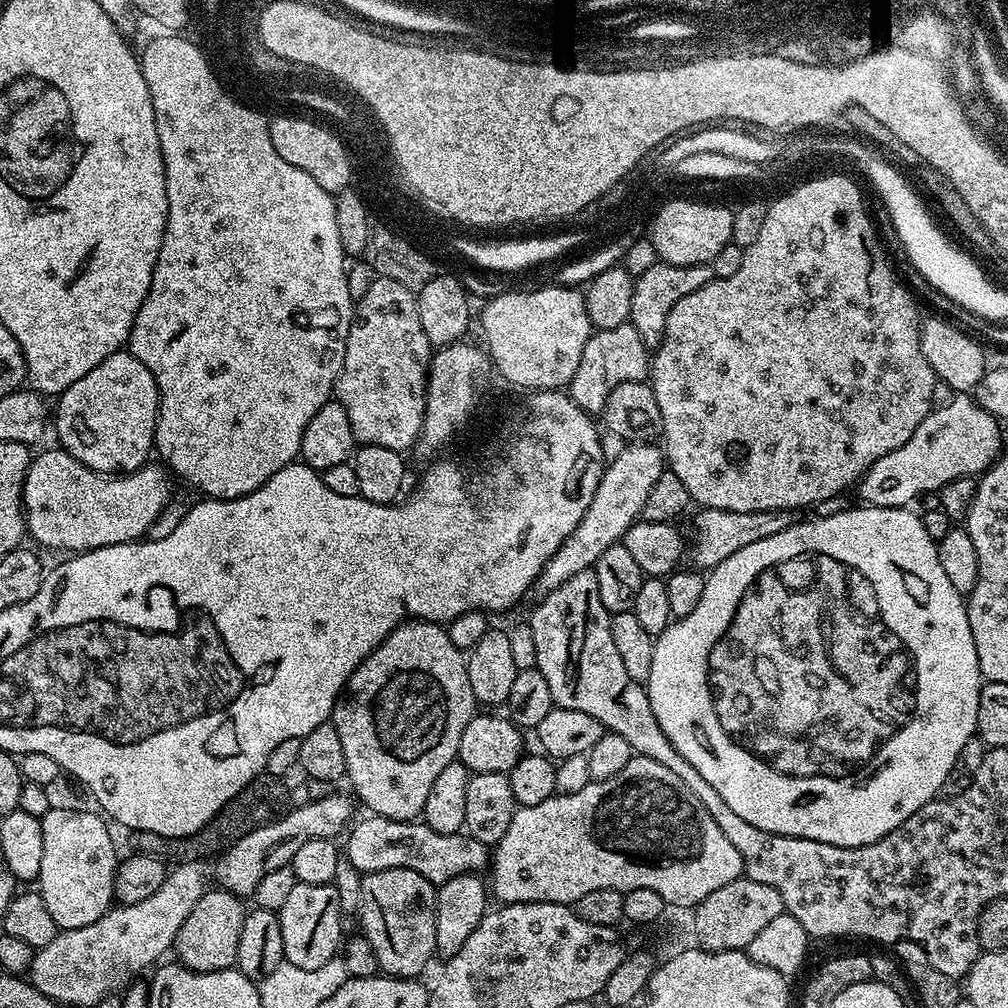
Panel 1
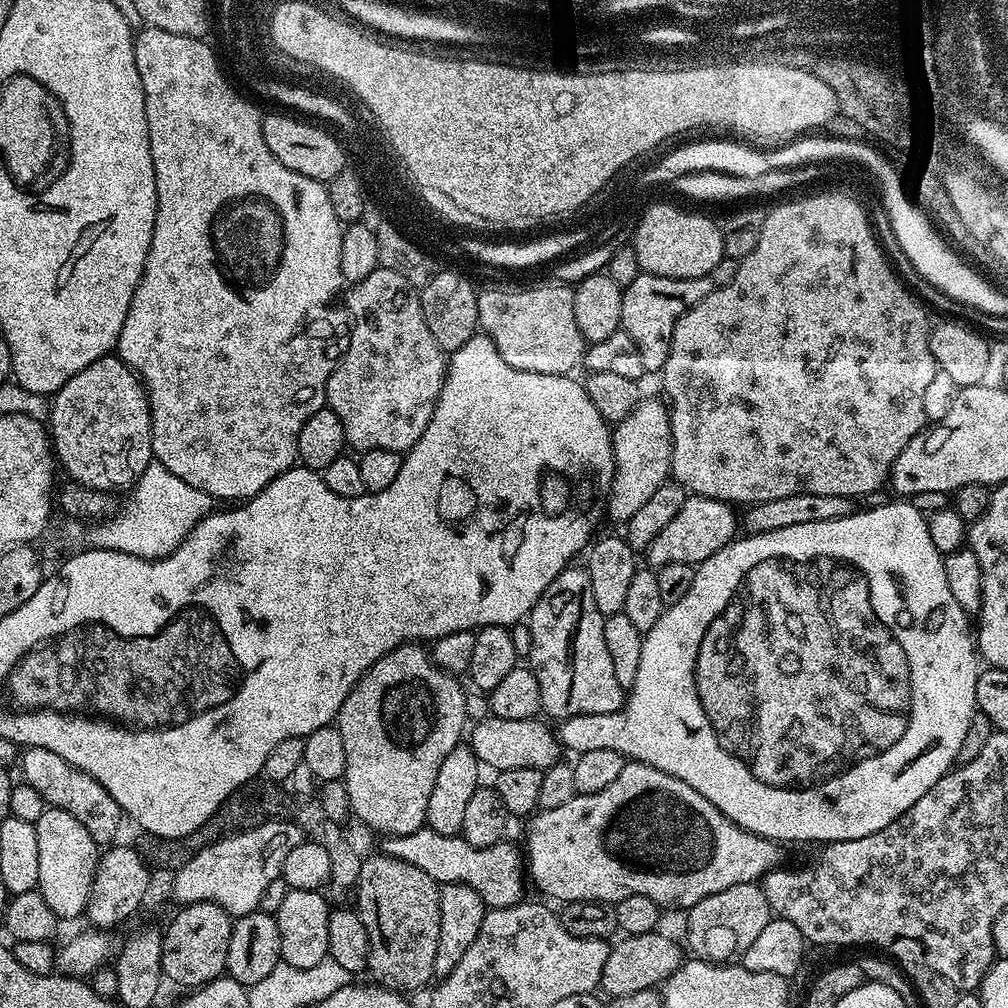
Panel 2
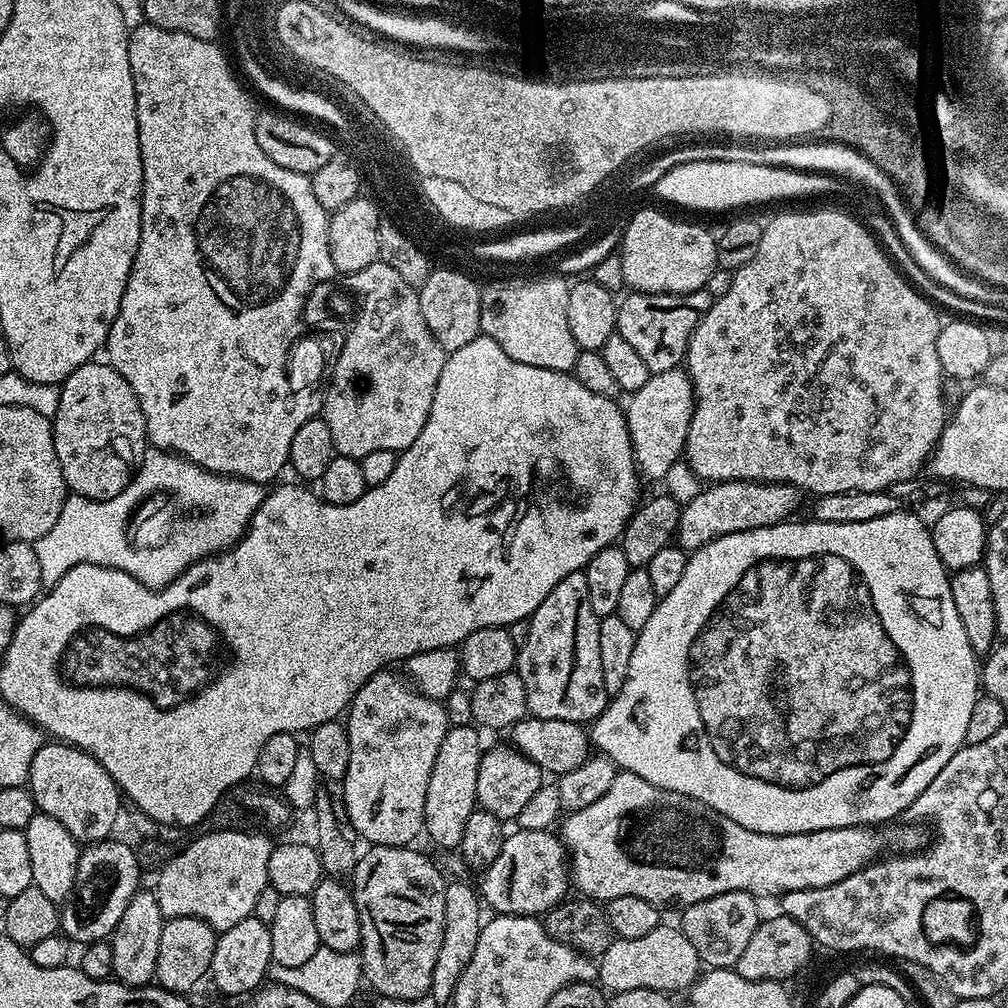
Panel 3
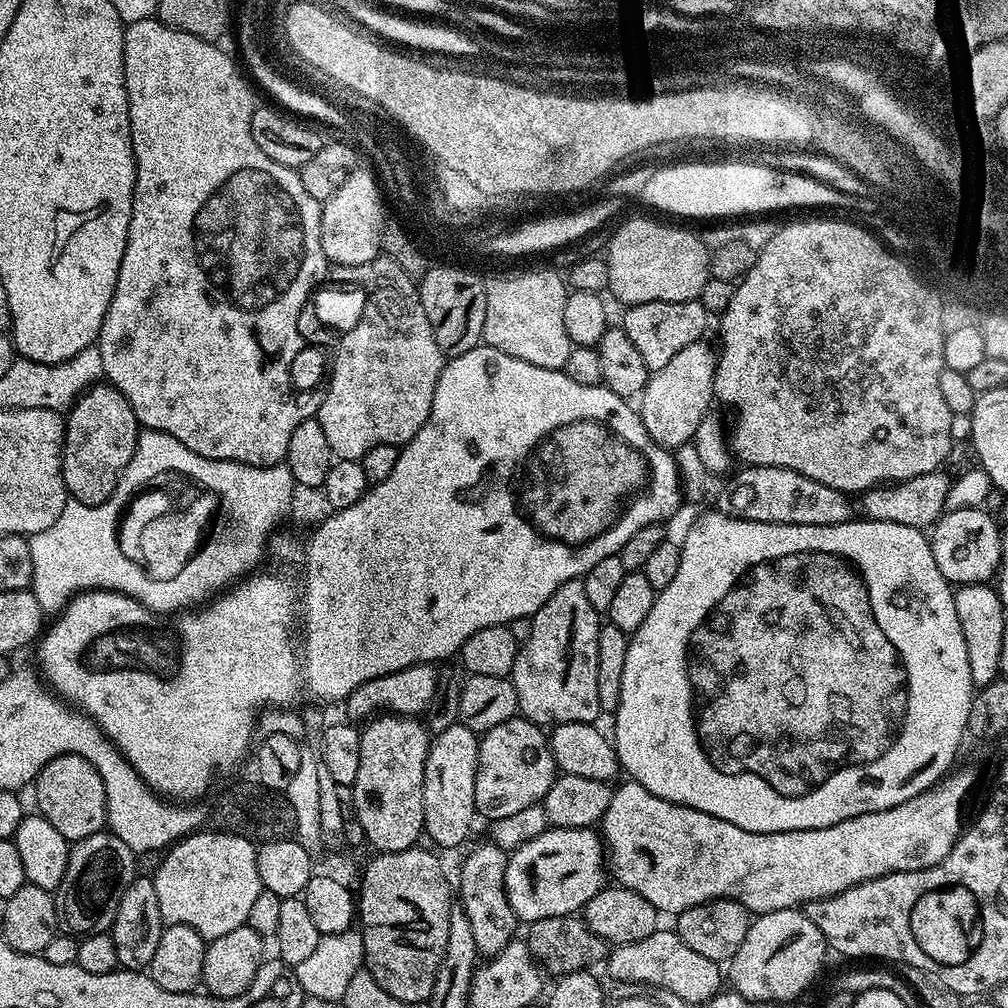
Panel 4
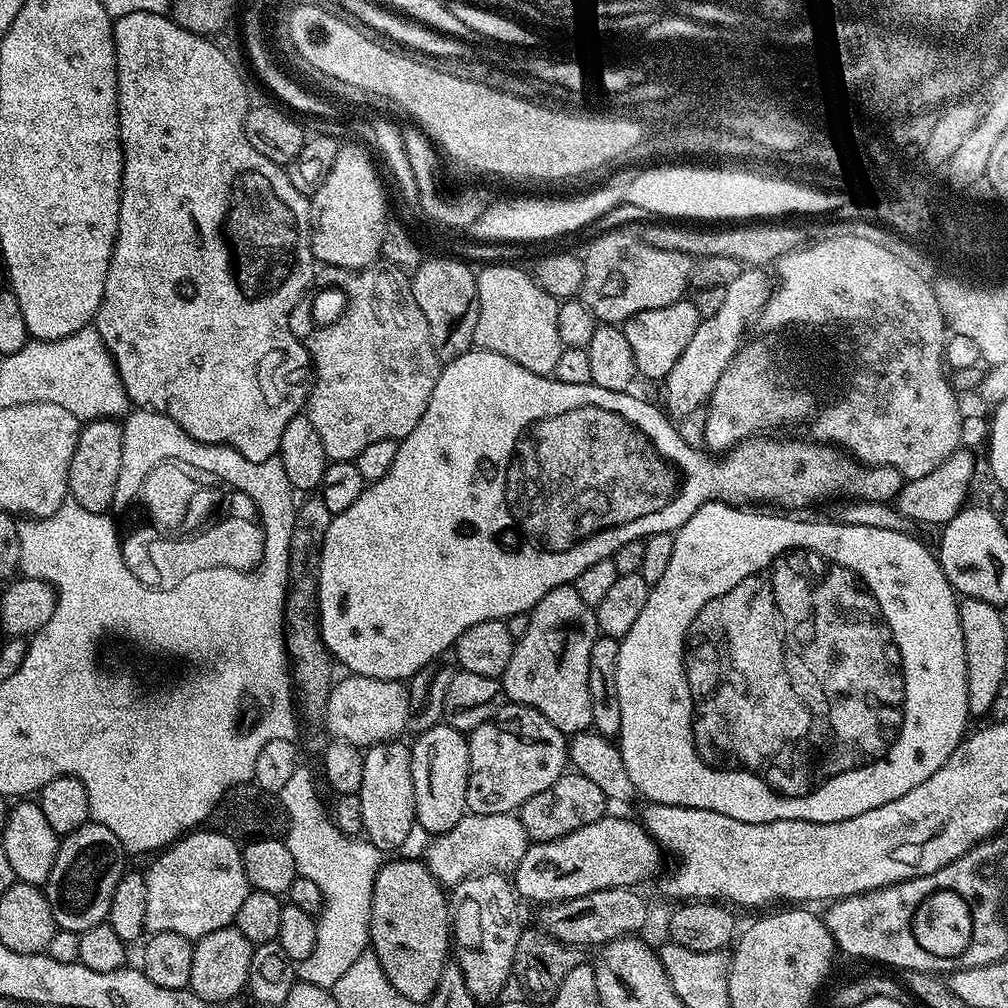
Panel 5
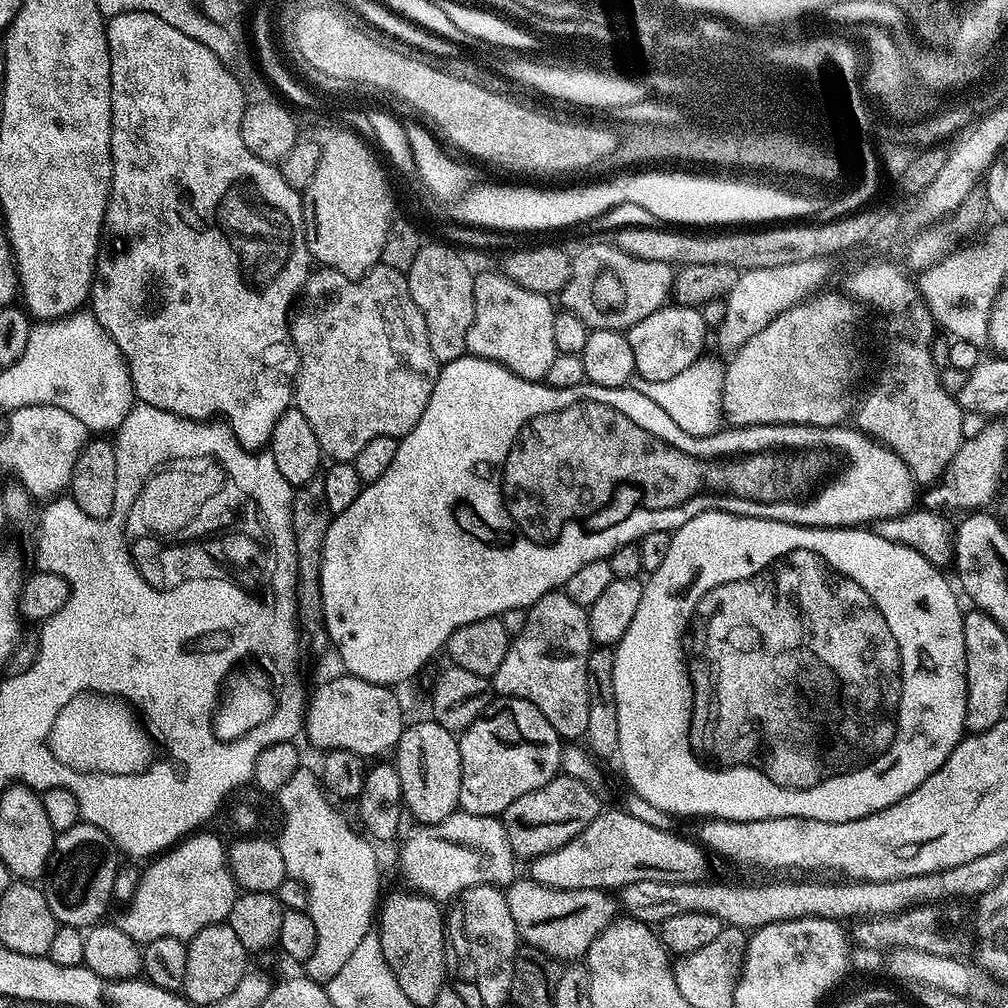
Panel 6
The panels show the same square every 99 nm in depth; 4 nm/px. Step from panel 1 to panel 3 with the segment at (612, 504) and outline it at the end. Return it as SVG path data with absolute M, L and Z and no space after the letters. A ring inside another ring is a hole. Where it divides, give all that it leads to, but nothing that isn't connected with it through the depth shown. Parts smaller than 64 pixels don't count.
M683 367L654 372L649 375L646 386L631 393L627 400L628 433L637 469L647 479L649 476L652 480L660 480L675 466L676 459L684 456L684 443L688 437L690 418L696 405L692 379Z

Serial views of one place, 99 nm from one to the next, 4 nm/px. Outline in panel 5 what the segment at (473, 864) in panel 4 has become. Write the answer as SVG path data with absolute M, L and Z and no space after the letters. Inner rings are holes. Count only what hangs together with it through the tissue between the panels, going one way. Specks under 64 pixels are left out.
M482 872L451 889L450 936L454 941L454 960L460 965L462 978L477 1005L499 1001L508 976L513 975L512 959L522 931L520 907L513 881L502 872Z

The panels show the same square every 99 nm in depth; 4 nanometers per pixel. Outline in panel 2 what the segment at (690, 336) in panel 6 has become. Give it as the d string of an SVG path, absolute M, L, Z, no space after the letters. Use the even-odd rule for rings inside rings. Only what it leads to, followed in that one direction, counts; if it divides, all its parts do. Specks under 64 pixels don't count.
M641 272L622 294L622 322L620 327L638 346L638 355L642 358L645 373L659 373L666 366L670 354L670 342L674 338L674 326L686 310L698 306L702 298L712 293L710 276L702 278L662 278L658 274Z

